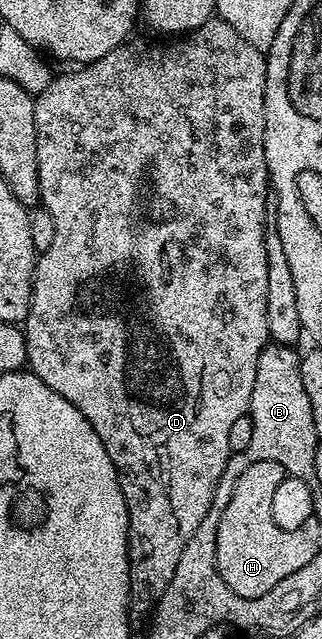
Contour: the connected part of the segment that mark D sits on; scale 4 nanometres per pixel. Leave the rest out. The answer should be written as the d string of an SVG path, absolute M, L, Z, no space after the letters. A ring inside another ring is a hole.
M210 19L204 21L197 29L193 29L187 34L178 36L176 39L165 39L162 45L152 45L149 41L130 40L128 43L115 47L103 59L90 61L87 65L74 68L74 73L65 73L54 76L52 81L47 83L43 92L36 94L35 111L35 131L38 135L38 187L40 189L40 204L55 219L55 240L51 247L40 254L36 265L33 267L33 298L29 304L29 314L23 322L23 332L25 335L25 360L28 368L51 391L63 395L67 403L71 403L95 427L95 435L103 443L111 463L117 469L117 478L123 491L123 499L127 503L127 515L129 516L129 620L137 623L144 622L146 618L156 609L159 599L163 599L163 591L167 591L167 583L171 583L175 575L175 566L179 564L179 559L183 555L183 547L187 547L187 539L195 535L195 531L200 525L206 524L209 508L217 497L217 484L223 475L230 459L229 439L231 427L235 424L235 419L246 416L251 403L251 391L255 387L255 367L257 360L266 345L270 344L271 338L267 331L267 247L265 246L265 200L271 191L269 179L269 168L265 158L265 58L266 54L260 49L251 47L231 23L220 19Z

